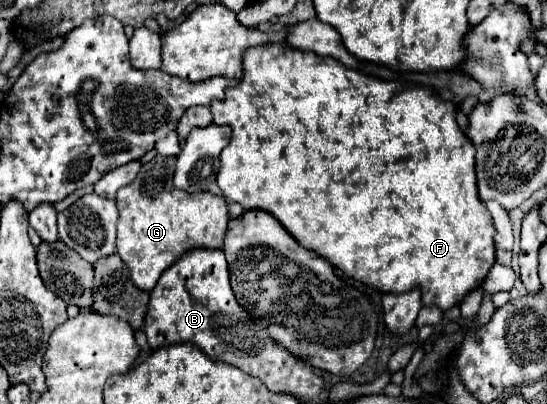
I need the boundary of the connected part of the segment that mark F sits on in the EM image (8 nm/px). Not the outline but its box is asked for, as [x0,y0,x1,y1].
[210,45,496,311]

